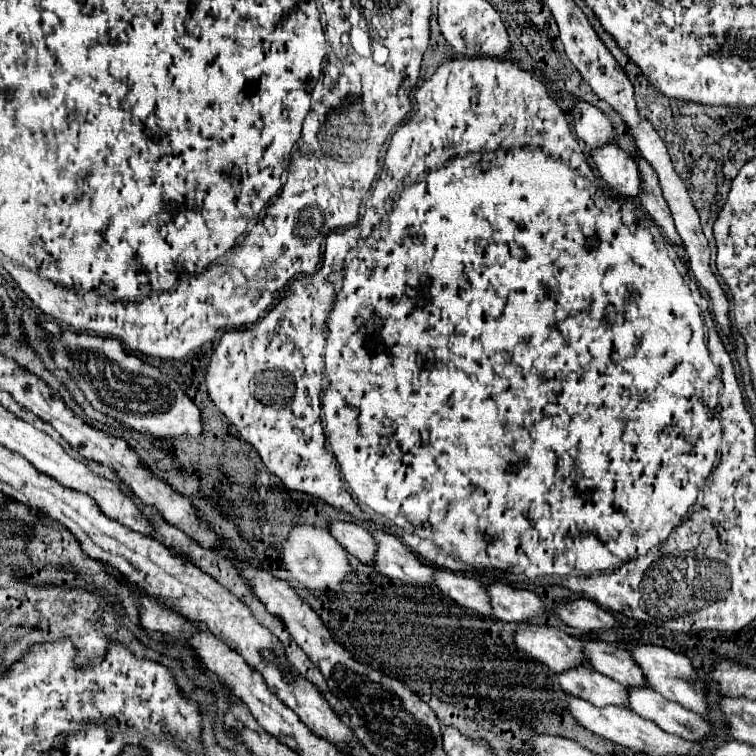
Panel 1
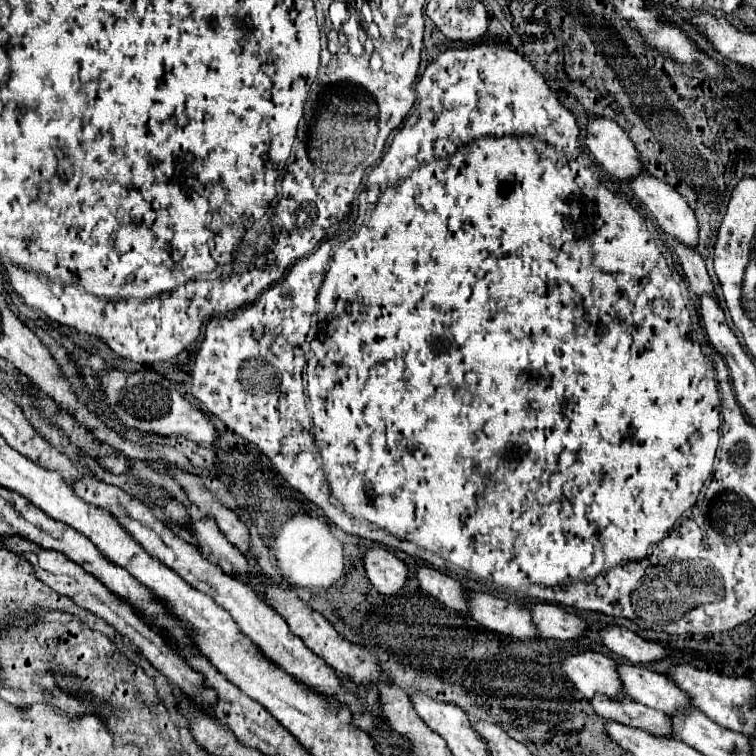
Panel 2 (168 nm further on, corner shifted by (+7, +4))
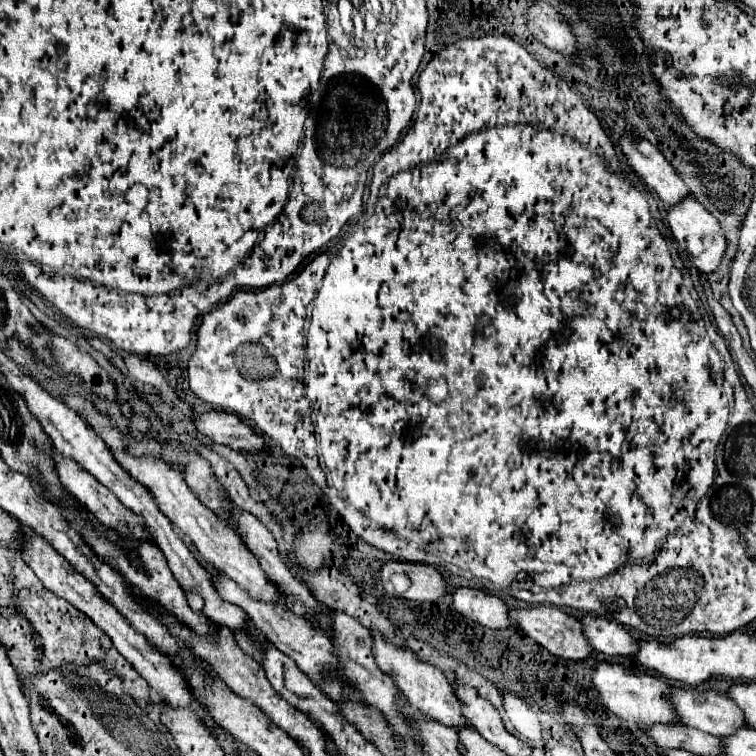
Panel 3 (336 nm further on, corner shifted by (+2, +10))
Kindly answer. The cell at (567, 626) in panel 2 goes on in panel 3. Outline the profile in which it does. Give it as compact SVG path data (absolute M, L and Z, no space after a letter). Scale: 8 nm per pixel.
M584 615L584 633L590 639L590 645L604 655L610 657L628 657L636 659L638 653L638 639L628 633L616 621L608 621L594 615Z

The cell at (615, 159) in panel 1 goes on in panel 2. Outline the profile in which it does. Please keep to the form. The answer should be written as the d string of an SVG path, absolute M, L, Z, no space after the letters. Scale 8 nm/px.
M649 173L635 175L625 183L635 193L635 197L639 197L641 203L653 213L663 231L675 235L679 241L691 247L697 247L695 215L685 199L673 191L673 187Z

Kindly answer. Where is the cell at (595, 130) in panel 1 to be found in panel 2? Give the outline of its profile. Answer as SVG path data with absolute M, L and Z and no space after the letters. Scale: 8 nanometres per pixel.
M593 117L587 121L585 133L585 145L589 153L609 171L609 175L617 179L629 179L643 171L637 149L615 121Z

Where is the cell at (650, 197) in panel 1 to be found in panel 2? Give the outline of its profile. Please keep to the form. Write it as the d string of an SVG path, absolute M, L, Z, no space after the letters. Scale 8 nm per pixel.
M665 235L665 239L667 239L667 245L677 253L691 289L697 295L713 293L713 283L705 269L705 259L699 255L699 251L695 251L693 247L689 247L685 243L679 243L677 239L673 239L673 235Z

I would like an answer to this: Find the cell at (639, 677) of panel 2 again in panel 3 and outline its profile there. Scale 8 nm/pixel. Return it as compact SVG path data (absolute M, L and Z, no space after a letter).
M676 689L670 695L674 707L684 725L700 729L716 737L730 737L738 729L746 727L744 711L728 697L718 695L716 691L698 691L698 689Z

